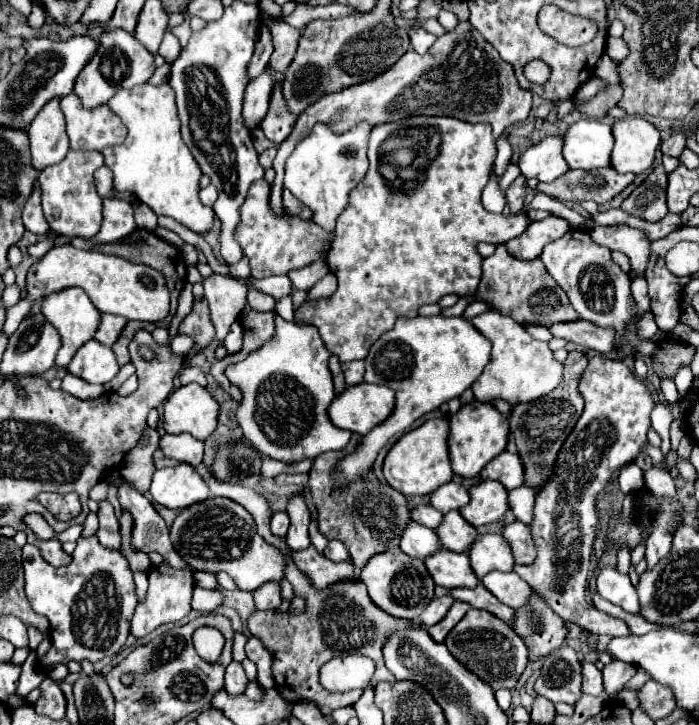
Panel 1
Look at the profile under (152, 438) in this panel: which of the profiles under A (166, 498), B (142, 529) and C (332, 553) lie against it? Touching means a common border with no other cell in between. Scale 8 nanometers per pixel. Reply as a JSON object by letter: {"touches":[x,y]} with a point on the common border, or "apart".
{"A":{"touches":[151,479]},"B":{"touches":[133,487]},"C":"apart"}

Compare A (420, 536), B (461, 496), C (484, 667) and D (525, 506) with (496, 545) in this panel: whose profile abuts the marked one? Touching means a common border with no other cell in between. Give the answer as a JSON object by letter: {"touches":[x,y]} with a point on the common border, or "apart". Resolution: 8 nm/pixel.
{"A":"apart","B":"apart","C":"apart","D":"apart"}

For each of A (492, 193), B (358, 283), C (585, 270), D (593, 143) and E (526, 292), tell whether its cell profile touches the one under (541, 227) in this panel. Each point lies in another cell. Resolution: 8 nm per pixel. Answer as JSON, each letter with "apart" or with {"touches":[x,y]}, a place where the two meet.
{"A":"apart","B":{"touches":[519,234]},"C":{"touches":[552,240]},"D":"apart","E":{"touches":[516,256]}}

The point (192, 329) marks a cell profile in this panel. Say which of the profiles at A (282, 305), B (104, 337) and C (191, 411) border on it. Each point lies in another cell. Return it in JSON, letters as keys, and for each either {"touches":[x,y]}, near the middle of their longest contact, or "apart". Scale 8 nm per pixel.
{"A":"apart","B":"apart","C":"apart"}

